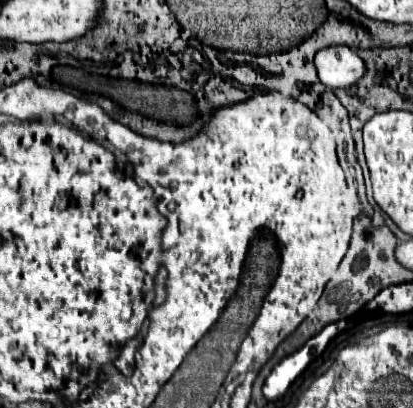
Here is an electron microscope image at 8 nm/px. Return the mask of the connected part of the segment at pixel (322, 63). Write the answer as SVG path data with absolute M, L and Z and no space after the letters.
M333 45L317 51L315 67L323 85L335 87L351 87L365 73L365 63L359 55L345 45Z

